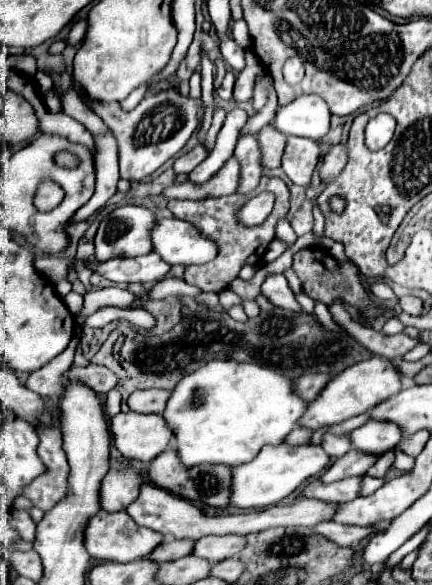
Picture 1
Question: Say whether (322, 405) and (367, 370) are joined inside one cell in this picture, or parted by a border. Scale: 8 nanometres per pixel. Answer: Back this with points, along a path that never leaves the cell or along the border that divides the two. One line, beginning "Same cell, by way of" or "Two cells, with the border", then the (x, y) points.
Same cell, by way of (343, 382)

